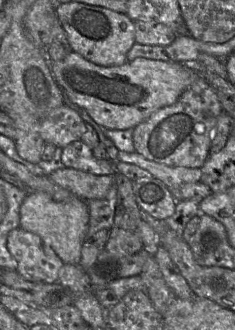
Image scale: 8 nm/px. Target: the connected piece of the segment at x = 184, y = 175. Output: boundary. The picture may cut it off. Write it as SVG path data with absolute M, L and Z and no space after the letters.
M119 150L117 159L147 170L154 178L162 181L167 187L199 182L202 176L201 168L169 167L150 161L137 152L130 153Z

